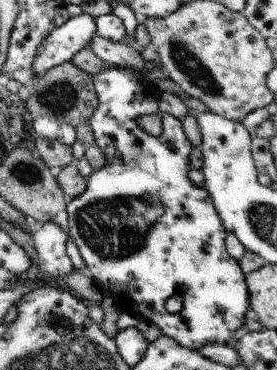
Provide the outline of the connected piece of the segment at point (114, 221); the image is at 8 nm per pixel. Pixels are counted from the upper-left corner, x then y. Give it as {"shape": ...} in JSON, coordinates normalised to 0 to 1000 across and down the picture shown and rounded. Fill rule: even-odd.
{"shape":[[[383,178],[379,189],[365,189],[357,200],[343,200],[339,235],[350,241],[354,257],[354,297],[339,303],[336,319],[321,324],[332,357],[343,376],[343,389],[379,416],[383,443],[350,462],[332,462],[318,476],[314,514],[292,530],[256,538],[242,559],[249,641],[264,646],[285,681],[314,719],[329,749],[361,776],[372,800],[401,800],[430,822],[448,841],[469,843],[480,854],[498,854],[516,868],[542,868],[581,892],[588,905],[625,914],[643,922],[650,932],[690,946],[715,946],[744,932],[801,932],[819,924],[841,897],[877,876],[884,859],[884,838],[906,832],[903,816],[903,778],[888,762],[888,743],[870,735],[863,714],[834,697],[830,681],[816,670],[819,622],[809,608],[787,562],[773,551],[769,535],[747,514],[733,514],[718,503],[704,503],[682,484],[679,465],[690,462],[693,446],[686,438],[686,411],[697,405],[697,384],[671,368],[657,327],[632,319],[610,305],[588,305],[585,332],[588,357],[574,368],[534,362],[502,341],[495,324],[523,308],[574,305],[574,286],[567,284],[570,265],[552,254],[534,251],[531,241],[513,230],[505,216],[495,216],[495,192],[473,184],[430,184],[415,178]],[[523,551],[552,551],[574,557],[574,586],[560,595],[538,589],[538,578],[523,573]],[[610,805],[653,811],[661,822],[653,841],[635,849],[617,849],[603,841],[603,811]]]}

